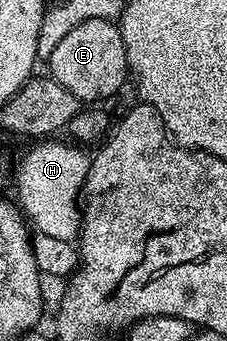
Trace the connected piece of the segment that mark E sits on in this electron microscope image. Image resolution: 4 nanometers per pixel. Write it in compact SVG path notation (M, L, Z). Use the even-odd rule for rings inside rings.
M89 18L70 25L65 38L50 49L50 60L50 75L80 102L107 102L103 100L117 95L123 83L129 80L125 42L119 33L118 23L113 20Z

